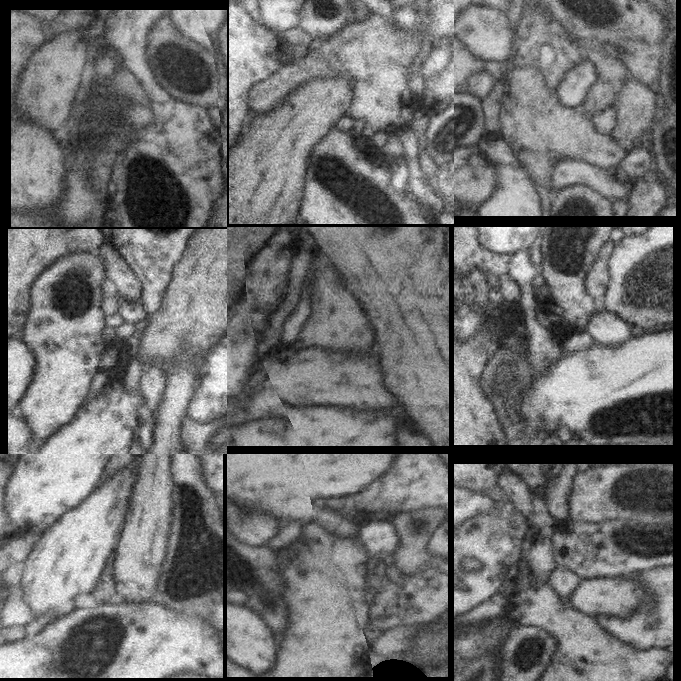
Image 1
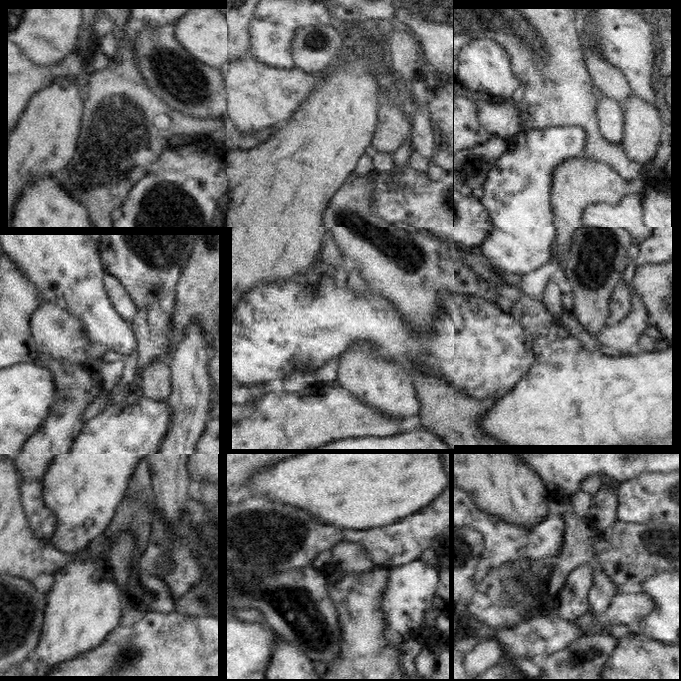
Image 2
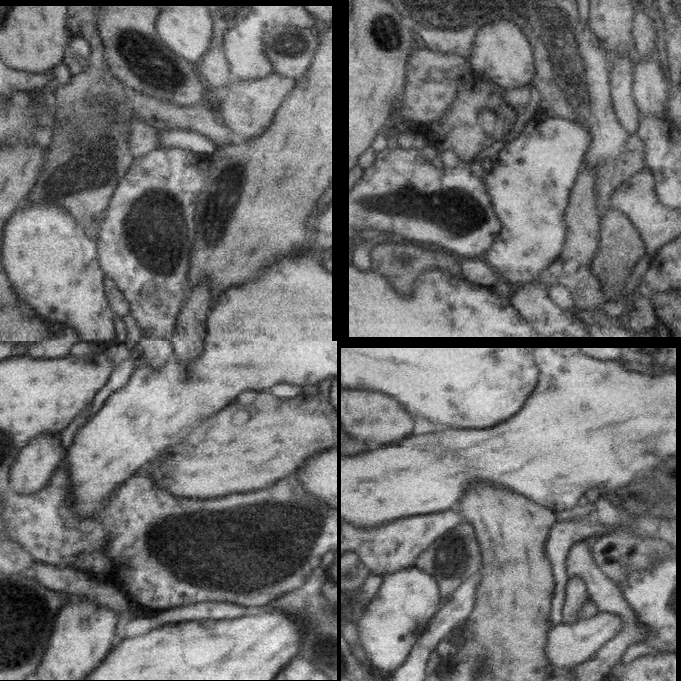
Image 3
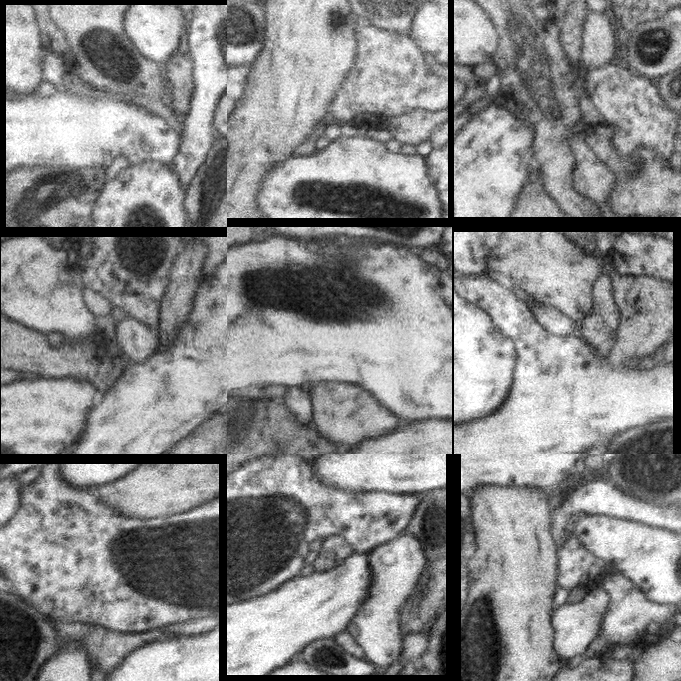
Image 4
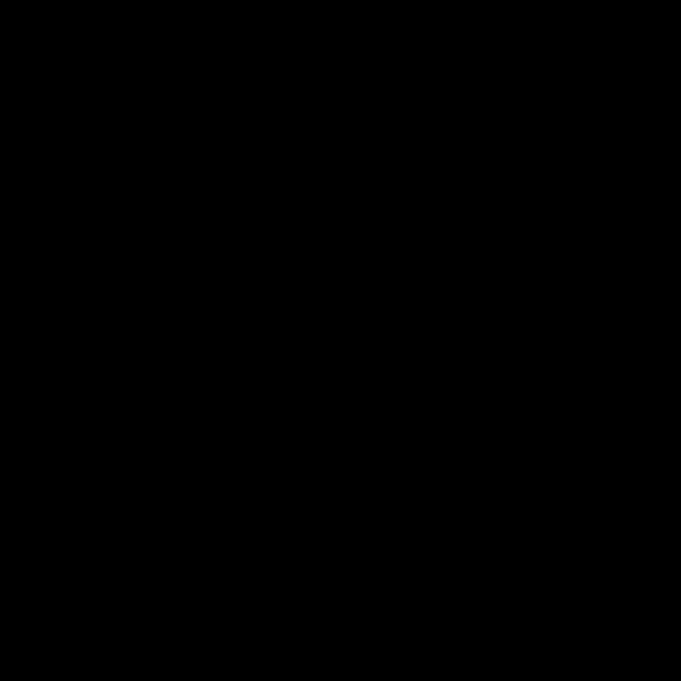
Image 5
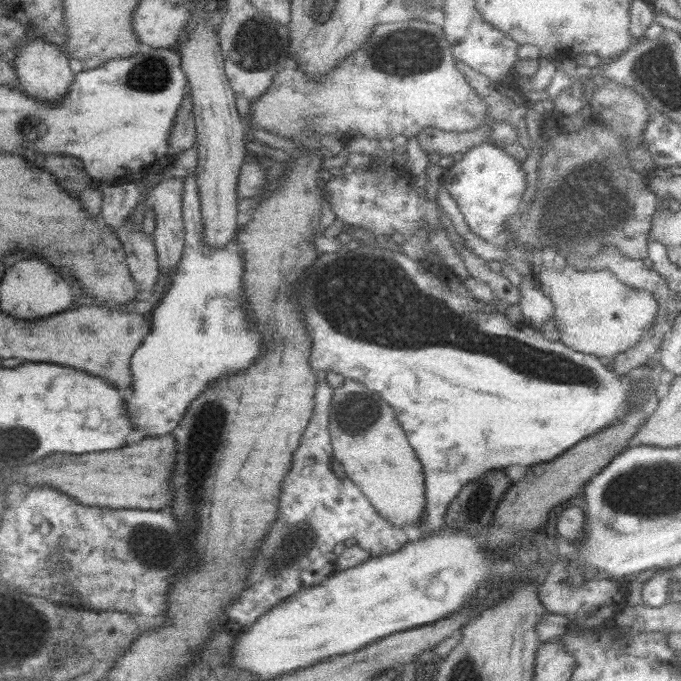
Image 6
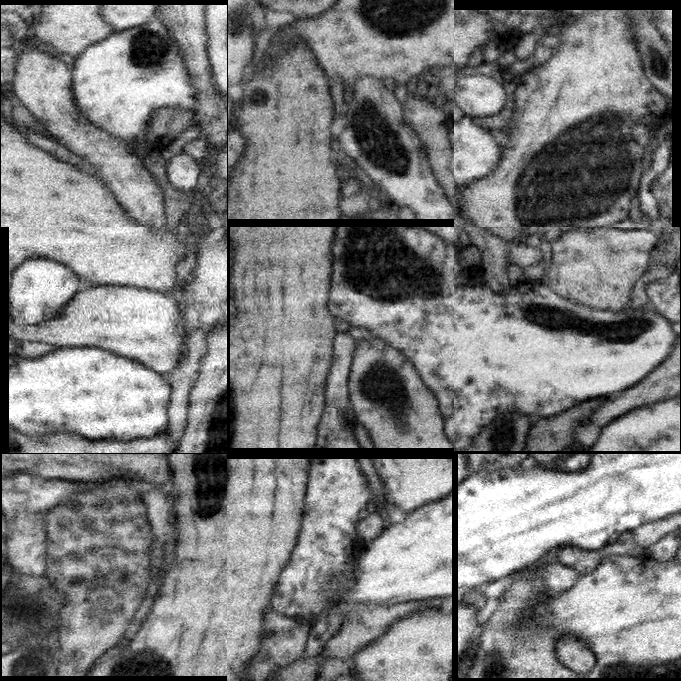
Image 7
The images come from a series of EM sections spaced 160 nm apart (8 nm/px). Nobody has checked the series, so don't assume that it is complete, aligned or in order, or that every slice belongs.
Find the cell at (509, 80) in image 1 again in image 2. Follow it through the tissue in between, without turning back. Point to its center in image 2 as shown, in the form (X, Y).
(578, 182)

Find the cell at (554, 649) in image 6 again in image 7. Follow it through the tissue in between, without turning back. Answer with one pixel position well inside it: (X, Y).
(575, 654)

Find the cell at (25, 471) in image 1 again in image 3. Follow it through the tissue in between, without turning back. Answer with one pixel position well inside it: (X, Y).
(448, 358)

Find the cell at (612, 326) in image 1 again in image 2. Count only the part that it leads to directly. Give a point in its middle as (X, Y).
(622, 336)

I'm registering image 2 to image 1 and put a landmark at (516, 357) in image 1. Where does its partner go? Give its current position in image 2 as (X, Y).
(541, 381)

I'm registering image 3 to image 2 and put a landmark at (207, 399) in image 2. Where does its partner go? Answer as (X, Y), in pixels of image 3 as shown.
(211, 390)

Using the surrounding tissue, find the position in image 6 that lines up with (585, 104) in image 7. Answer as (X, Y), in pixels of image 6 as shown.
(598, 143)

